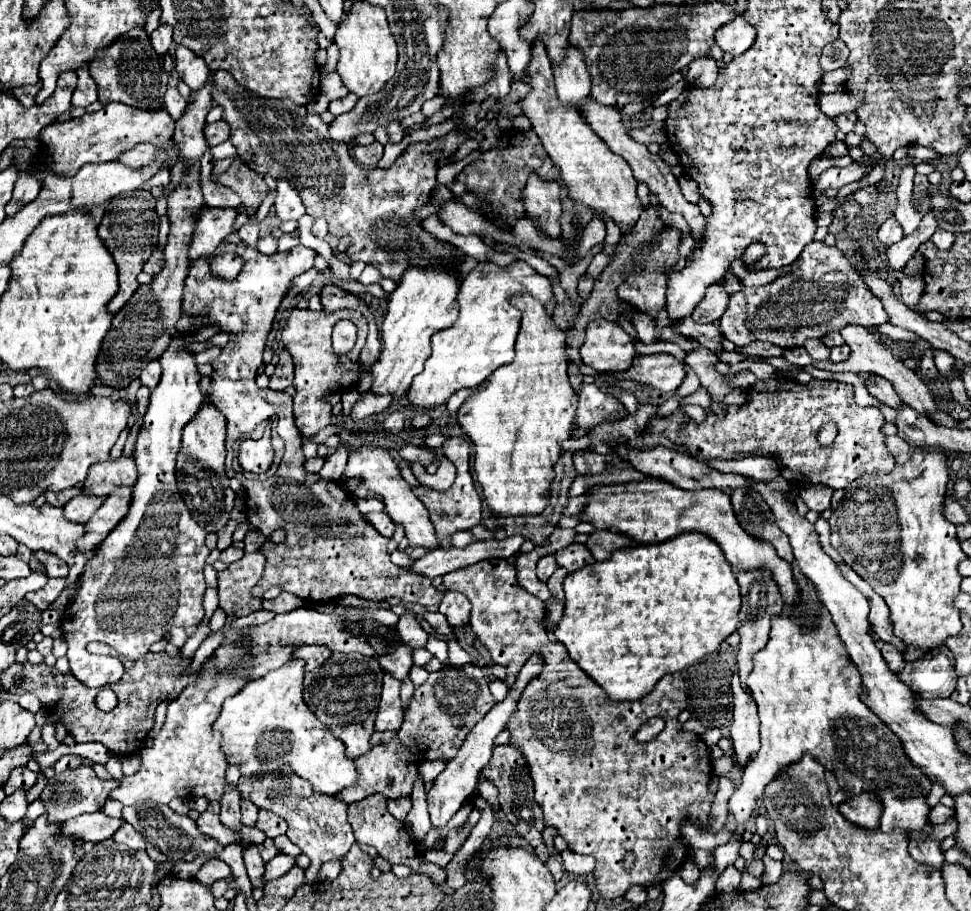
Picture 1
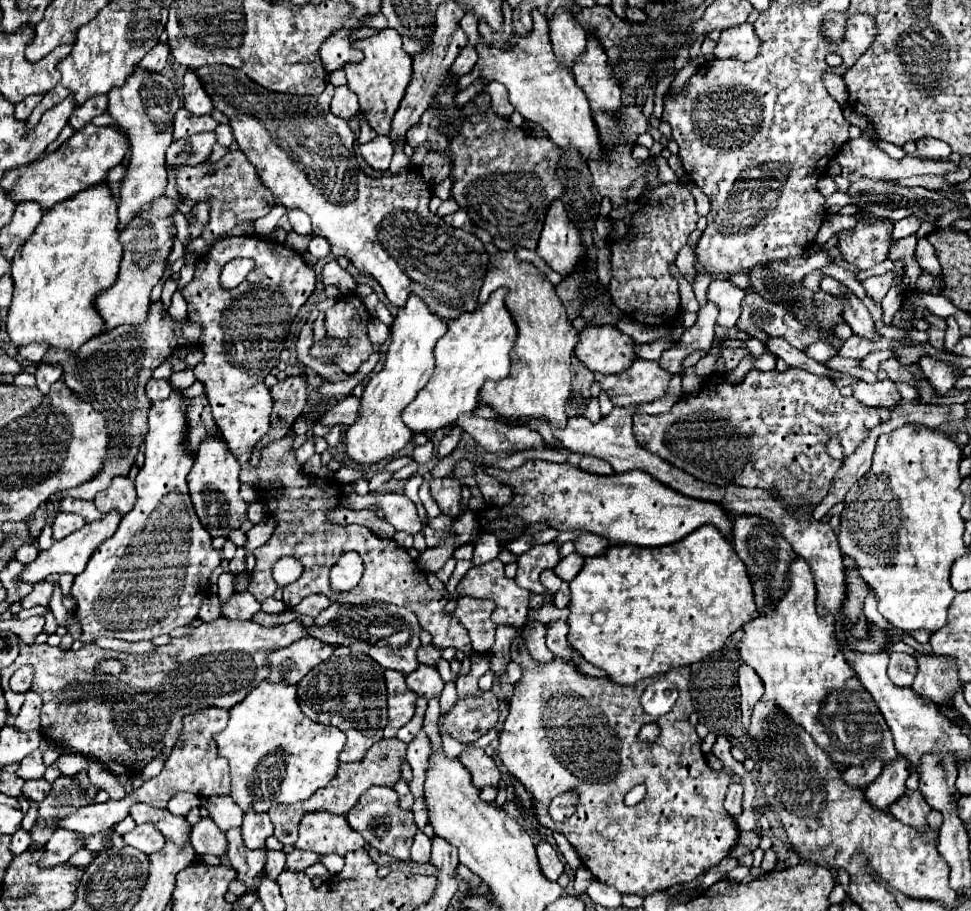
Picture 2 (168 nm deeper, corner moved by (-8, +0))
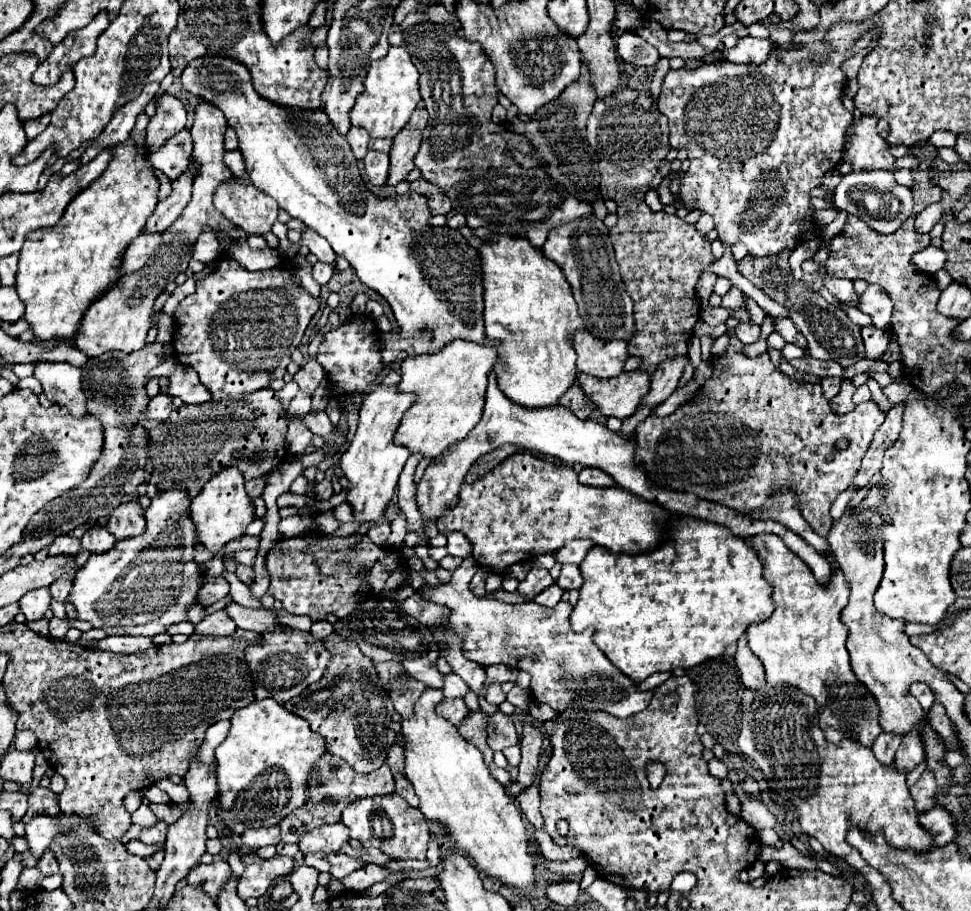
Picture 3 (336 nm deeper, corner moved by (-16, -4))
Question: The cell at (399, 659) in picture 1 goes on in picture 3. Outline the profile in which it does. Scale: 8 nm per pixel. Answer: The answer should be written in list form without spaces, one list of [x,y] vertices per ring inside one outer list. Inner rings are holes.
[[[444,699],[438,705],[436,711],[438,711],[438,715],[442,715],[444,719],[448,719],[456,727],[470,715],[470,711],[468,711],[468,707],[466,707],[466,703],[462,699]]]

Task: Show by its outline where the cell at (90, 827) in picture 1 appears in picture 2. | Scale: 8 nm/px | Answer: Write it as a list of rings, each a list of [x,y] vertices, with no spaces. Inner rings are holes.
[[[56,829],[52,839],[46,843],[46,853],[40,859],[42,867],[66,863],[76,851],[84,849],[86,841],[80,833],[72,833],[70,829]]]

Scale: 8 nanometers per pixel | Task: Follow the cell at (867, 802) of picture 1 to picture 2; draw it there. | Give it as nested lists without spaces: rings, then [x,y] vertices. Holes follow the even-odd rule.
[[[902,759],[892,761],[890,765],[886,765],[886,769],[882,769],[880,777],[864,789],[866,801],[880,811],[888,811],[890,805],[904,795],[908,775],[910,775],[908,761]]]

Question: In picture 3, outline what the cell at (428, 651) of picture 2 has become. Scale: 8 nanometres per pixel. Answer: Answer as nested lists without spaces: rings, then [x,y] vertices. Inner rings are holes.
[[[450,673],[450,675],[444,675],[442,691],[444,691],[444,697],[448,697],[448,699],[462,699],[470,691],[470,687],[456,673]]]

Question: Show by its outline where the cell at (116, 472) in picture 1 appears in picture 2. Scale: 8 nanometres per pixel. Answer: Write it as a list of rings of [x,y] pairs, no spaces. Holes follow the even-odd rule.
[[[114,477],[112,485],[96,495],[96,507],[102,513],[118,509],[122,515],[132,509],[136,501],[136,487],[130,477]]]

